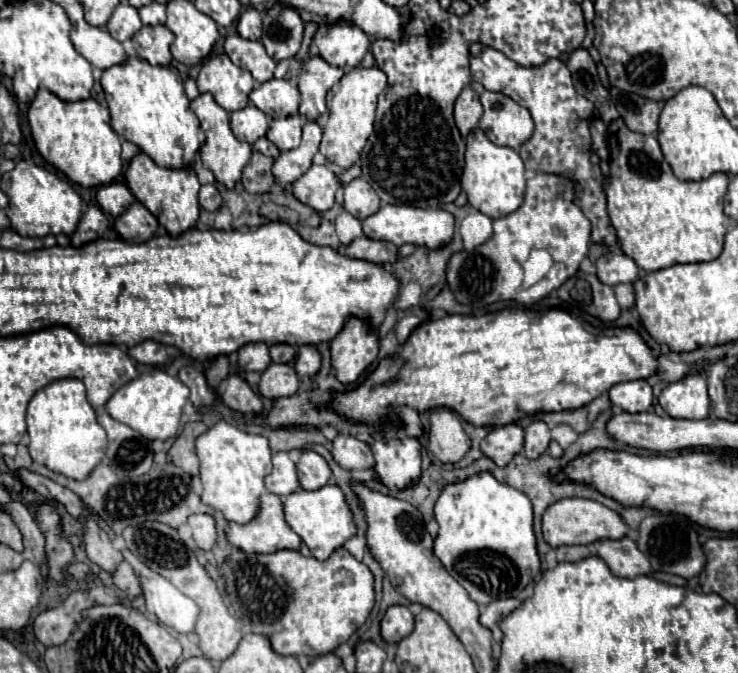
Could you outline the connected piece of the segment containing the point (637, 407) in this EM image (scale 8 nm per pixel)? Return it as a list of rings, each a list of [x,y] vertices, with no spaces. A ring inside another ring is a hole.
[[[626,381],[626,383],[618,383],[610,389],[610,401],[612,405],[620,407],[626,413],[640,413],[640,411],[648,411],[654,395],[652,395],[652,387],[644,381]]]

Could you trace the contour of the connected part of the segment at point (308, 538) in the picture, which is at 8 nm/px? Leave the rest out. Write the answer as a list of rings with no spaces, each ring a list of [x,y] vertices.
[[[324,485],[322,489],[316,489],[316,491],[302,489],[284,497],[284,513],[292,531],[296,531],[302,537],[312,557],[320,561],[328,559],[334,549],[340,549],[356,533],[354,515],[338,485]]]

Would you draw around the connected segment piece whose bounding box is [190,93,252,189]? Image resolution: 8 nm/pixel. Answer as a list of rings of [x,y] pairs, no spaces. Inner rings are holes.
[[[204,93],[200,95],[198,99],[194,99],[190,103],[190,109],[196,113],[198,121],[200,121],[200,127],[206,135],[206,141],[202,143],[200,147],[200,159],[202,159],[202,165],[206,169],[210,169],[216,177],[216,183],[224,185],[226,189],[232,189],[238,181],[240,181],[240,175],[242,175],[242,169],[248,165],[250,161],[250,155],[252,155],[252,147],[248,143],[242,143],[234,137],[232,129],[230,129],[230,123],[228,123],[228,113],[214,101],[214,97],[210,93]]]

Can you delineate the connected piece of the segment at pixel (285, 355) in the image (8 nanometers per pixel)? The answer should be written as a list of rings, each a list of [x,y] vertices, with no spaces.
[[[278,343],[270,347],[270,357],[272,361],[280,361],[280,363],[292,363],[296,357],[296,347],[288,345],[288,343]]]

